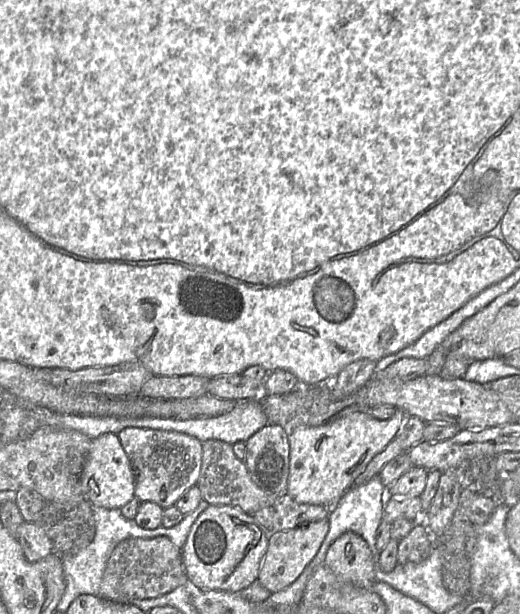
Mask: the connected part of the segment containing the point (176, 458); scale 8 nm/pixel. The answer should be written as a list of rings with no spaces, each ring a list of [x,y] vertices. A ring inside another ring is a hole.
[[[126,427],[118,434],[121,445],[128,456],[135,475],[135,497],[141,501],[151,501],[166,509],[174,506],[178,499],[197,481],[202,465],[202,442],[197,438],[165,430],[153,430],[137,427]]]

